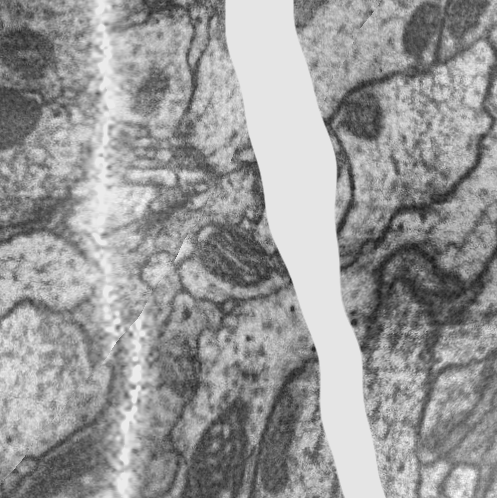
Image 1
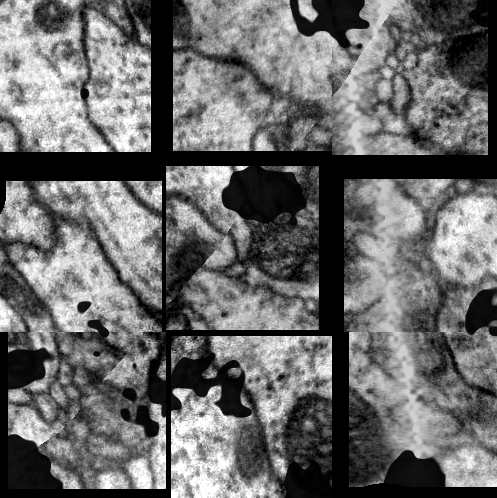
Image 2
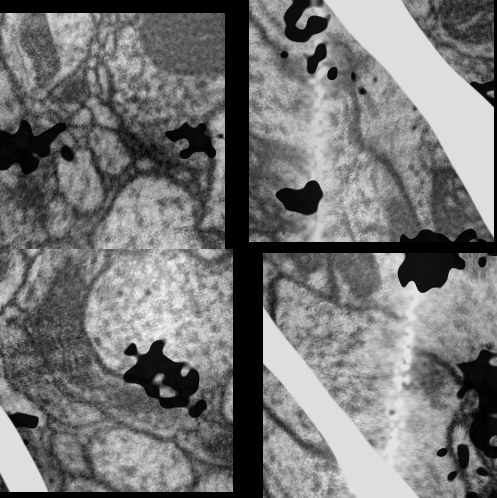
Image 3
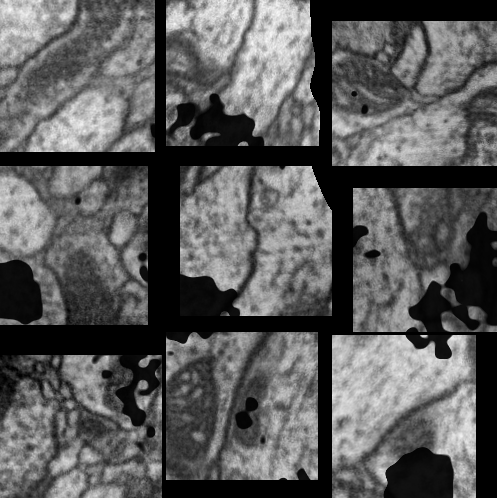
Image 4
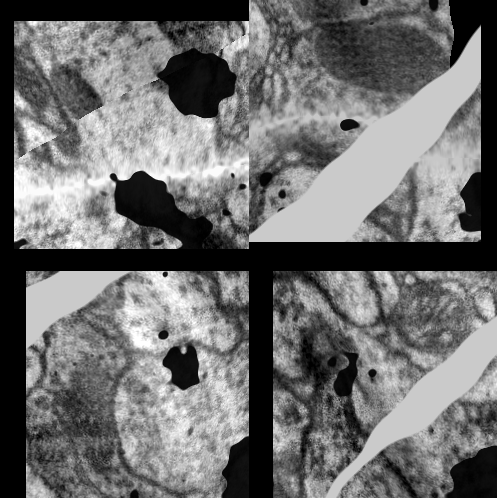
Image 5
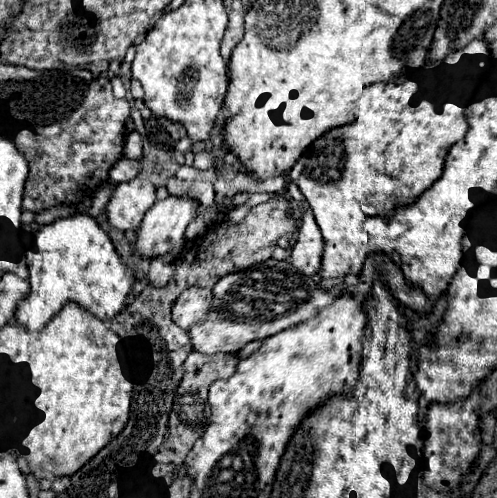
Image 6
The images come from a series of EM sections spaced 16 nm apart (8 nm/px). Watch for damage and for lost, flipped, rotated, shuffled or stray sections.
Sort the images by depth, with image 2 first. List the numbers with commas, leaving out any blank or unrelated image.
2, 5, 3, 4, 1, 6

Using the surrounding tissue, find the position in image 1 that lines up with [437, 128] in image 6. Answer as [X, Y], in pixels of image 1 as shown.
[462, 120]

